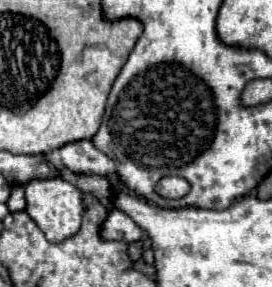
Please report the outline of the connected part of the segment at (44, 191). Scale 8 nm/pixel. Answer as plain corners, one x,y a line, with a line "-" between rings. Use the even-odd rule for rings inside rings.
62,176
44,178
44,180
36,178
36,180
30,180
24,186
24,190
26,190
26,202
28,202
26,206
28,216
38,224
38,228
46,234
46,238
52,244
58,244
80,230
80,222
86,208
84,208
84,194
74,184
70,184

